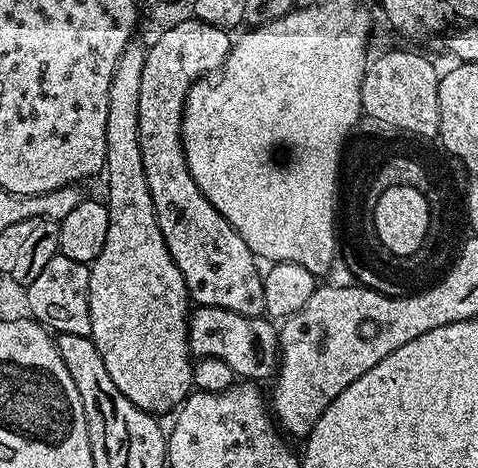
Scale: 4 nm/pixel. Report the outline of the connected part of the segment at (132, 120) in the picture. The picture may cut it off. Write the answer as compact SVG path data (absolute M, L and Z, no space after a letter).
M131 42L120 54L120 62L116 62L116 70L112 74L112 82L108 86L108 126L106 127L106 196L104 203L108 210L108 238L104 242L104 250L100 250L98 257L90 263L90 317L92 318L92 330L89 337L94 341L96 350L100 350L100 358L104 358L104 367L108 369L112 382L116 382L116 390L128 398L140 410L151 414L173 413L181 405L182 401L190 395L194 383L194 365L190 351L191 298L190 291L186 289L184 274L180 274L180 266L172 258L168 246L164 242L164 234L160 234L160 226L156 222L156 214L152 206L152 194L148 190L148 178L144 178L144 157L140 155L140 74L144 74L144 58L146 57L147 45Z

